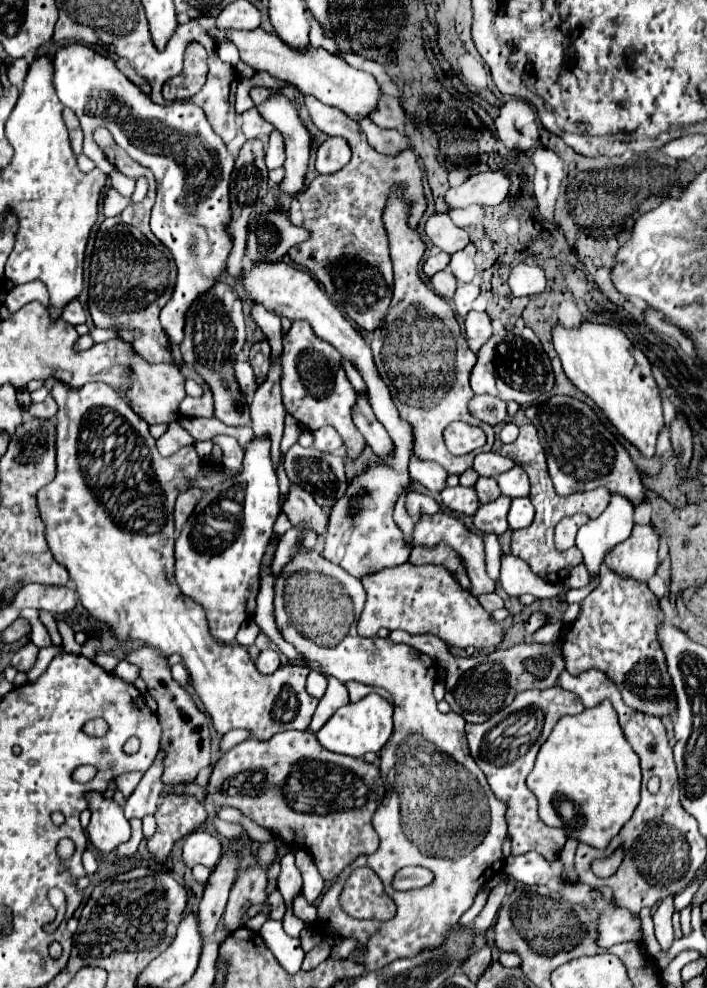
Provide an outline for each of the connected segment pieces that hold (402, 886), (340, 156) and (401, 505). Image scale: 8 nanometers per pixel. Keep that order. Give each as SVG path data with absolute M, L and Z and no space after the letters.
M404 867L400 869L394 879L392 879L392 887L396 891L408 891L408 889L416 889L416 887L426 887L430 885L434 879L432 871L426 867Z
M328 137L316 153L316 171L320 175L332 175L350 161L350 145L342 137Z
M405 490L400 495L398 501L396 502L393 515L396 525L404 531L404 541L412 541L412 531L414 531L414 524L416 521L414 518L410 517L408 513L406 513L405 500L408 493L409 491Z

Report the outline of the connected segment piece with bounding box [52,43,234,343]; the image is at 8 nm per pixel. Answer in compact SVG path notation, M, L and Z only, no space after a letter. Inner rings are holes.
M76 43L58 49L54 57L52 83L62 105L70 107L80 119L84 133L104 125L114 135L114 141L156 177L158 191L150 227L152 233L172 251L178 265L178 283L172 299L160 313L160 321L168 339L180 343L184 337L184 313L192 301L206 293L226 269L232 239L224 229L232 215L228 183L234 157L212 131L198 105L152 103L144 91L116 69L116 61L112 57L94 53L90 47Z

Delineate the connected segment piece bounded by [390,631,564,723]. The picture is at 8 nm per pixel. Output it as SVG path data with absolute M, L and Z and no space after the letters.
M394 631L390 635L392 641L408 643L422 653L436 659L436 663L446 663L448 671L448 693L446 701L450 703L452 711L456 713L470 713L462 715L470 723L482 723L492 713L496 713L502 705L506 707L512 699L526 691L526 689L548 689L556 685L558 675L564 671L564 657L560 647L548 645L514 645L510 649L492 651L486 655L474 657L452 657L446 643L440 643L434 635L408 635L406 631Z

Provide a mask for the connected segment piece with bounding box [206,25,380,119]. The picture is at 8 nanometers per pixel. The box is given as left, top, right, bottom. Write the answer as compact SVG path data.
M212 25L206 29L206 33L214 41L228 39L230 43L234 43L238 47L240 59L248 63L254 71L268 71L272 77L296 85L302 93L310 93L318 97L322 103L340 107L352 119L366 117L368 111L376 107L376 101L380 97L376 79L370 73L350 67L346 61L342 61L336 55L330 55L326 49L308 47L304 51L296 51L286 43L282 43L276 35L266 33L260 27L256 31L224 31L224 35L220 35L220 31L216 31L216 25Z

